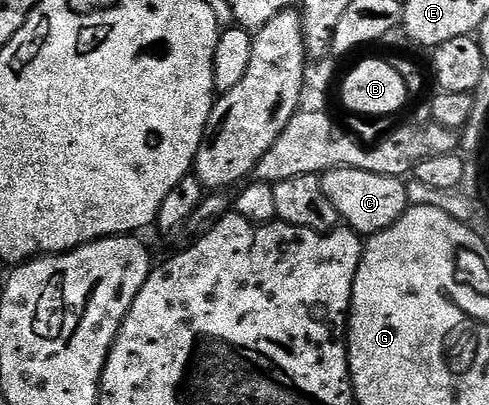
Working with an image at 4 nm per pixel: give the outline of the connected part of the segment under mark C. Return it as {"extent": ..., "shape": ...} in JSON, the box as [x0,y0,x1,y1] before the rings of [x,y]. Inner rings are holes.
{"extent":[322,168,408,237],"shape":[[[329,168],[322,176],[324,188],[340,211],[340,219],[361,237],[384,232],[408,211],[407,183],[398,176],[383,176],[357,168]]]}

